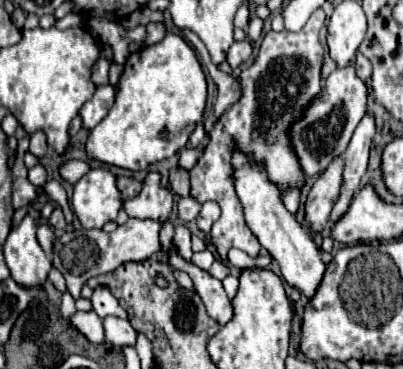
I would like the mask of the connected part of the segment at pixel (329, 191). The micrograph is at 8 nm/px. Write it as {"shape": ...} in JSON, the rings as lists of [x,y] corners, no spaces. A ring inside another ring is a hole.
{"shape":[[[338,155],[330,161],[326,171],[320,173],[306,199],[306,219],[312,225],[312,233],[324,231],[330,223],[330,211],[340,197],[340,187],[344,183],[344,157]]]}

